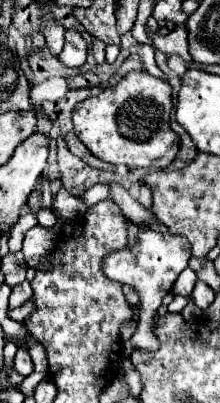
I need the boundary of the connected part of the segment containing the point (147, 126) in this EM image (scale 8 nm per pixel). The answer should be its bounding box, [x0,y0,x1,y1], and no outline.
[72,72,180,170]

